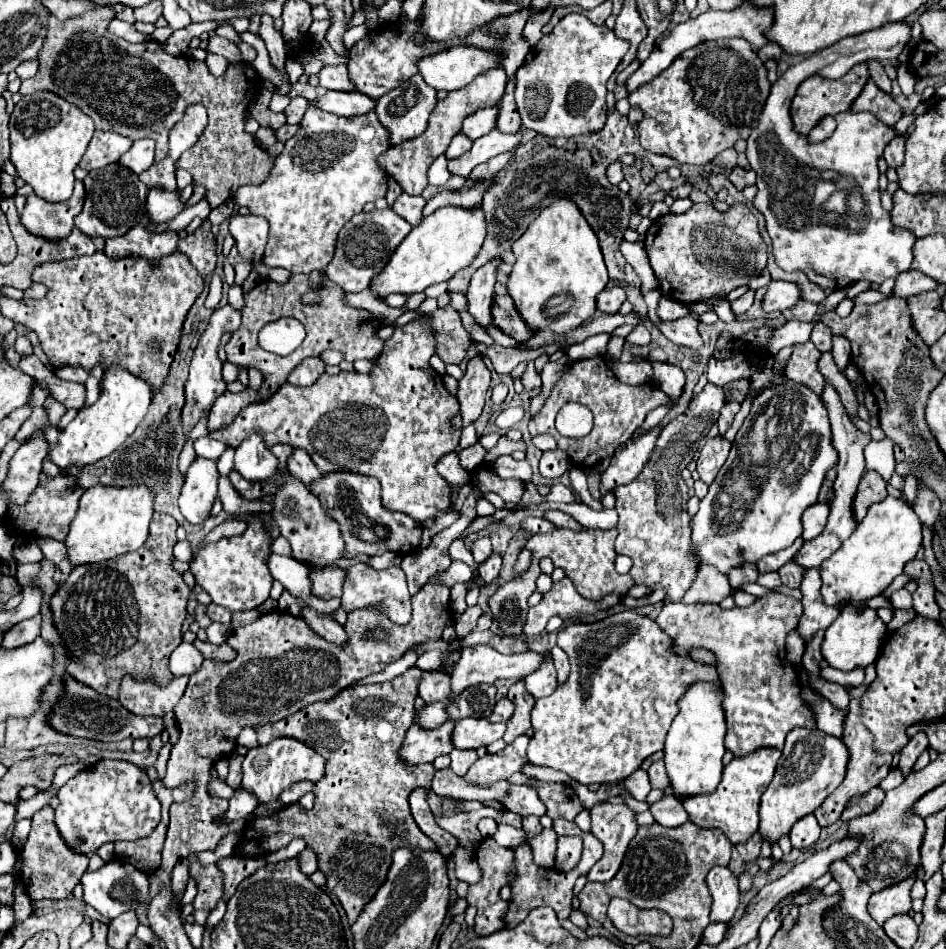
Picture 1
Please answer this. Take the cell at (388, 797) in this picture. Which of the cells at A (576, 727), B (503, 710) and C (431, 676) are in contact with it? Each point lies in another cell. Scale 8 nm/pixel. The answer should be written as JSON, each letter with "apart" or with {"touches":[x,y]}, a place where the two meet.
{"A":"apart","B":"apart","C":{"touches":[418,683]}}

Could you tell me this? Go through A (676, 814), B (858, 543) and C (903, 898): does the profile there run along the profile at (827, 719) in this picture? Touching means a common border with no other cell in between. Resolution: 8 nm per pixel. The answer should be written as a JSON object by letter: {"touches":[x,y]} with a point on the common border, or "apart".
{"A":"apart","B":"apart","C":"apart"}

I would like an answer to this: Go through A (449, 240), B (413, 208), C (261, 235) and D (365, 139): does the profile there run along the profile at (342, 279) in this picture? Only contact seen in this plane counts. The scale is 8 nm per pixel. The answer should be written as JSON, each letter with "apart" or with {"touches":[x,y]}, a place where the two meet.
{"A":{"touches":[389,257]},"B":{"touches":[401,217]},"C":"apart","D":{"touches":[337,236]}}

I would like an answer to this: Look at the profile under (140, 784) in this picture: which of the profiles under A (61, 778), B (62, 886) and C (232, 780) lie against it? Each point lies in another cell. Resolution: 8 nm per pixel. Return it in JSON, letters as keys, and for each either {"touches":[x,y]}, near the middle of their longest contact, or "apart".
{"A":{"touches":[69,779]},"B":{"touches":[63,839]},"C":"apart"}

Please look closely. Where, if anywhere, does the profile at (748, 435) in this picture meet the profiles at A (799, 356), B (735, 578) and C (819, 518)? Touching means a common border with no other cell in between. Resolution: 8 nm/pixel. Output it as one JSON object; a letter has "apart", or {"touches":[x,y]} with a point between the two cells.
{"A":{"touches":[803,386]},"B":{"touches":[739,564]},"C":{"touches":[801,517]}}

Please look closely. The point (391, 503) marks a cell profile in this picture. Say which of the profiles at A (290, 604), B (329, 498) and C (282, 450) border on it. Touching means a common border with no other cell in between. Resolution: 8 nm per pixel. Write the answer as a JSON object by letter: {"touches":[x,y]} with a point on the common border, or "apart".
{"A":"apart","B":{"touches":[379,492]},"C":{"touches":[283,443]}}

